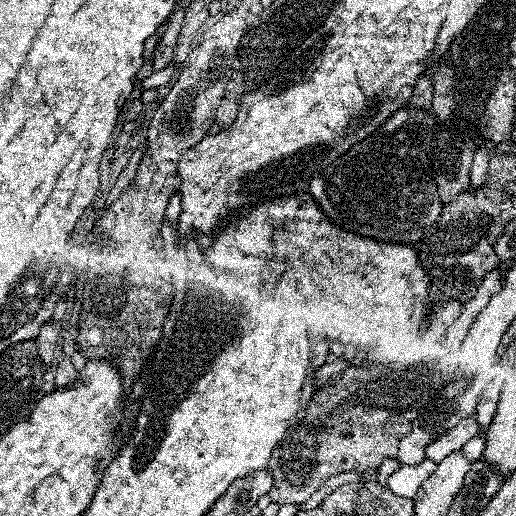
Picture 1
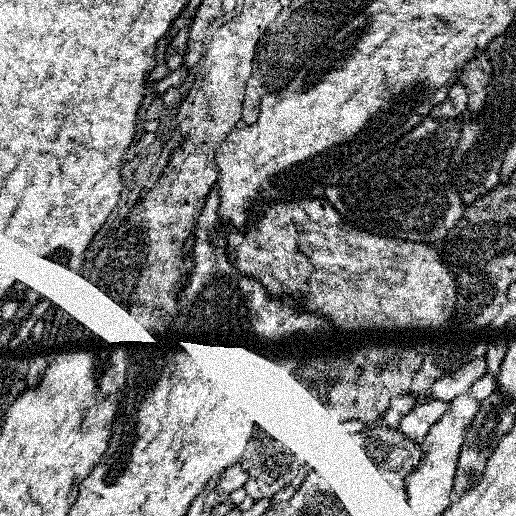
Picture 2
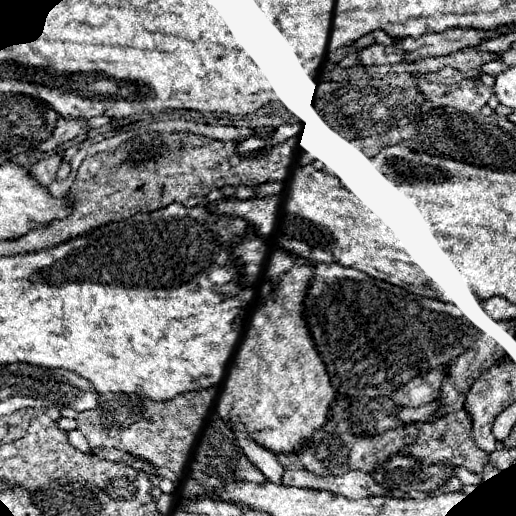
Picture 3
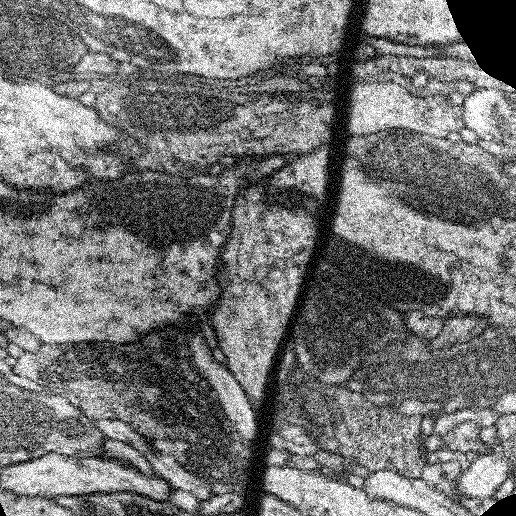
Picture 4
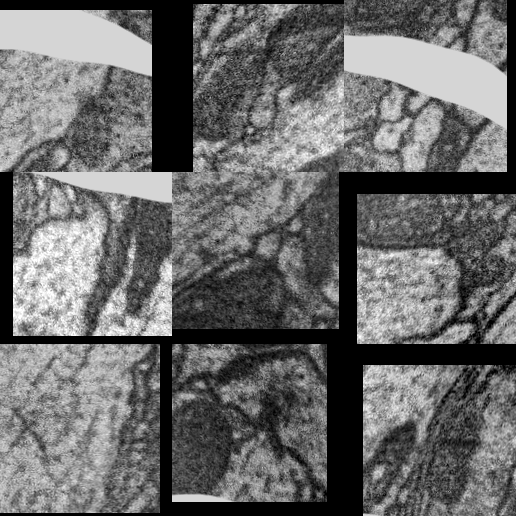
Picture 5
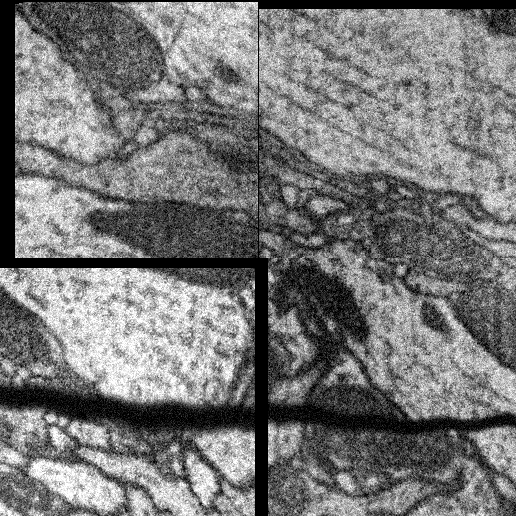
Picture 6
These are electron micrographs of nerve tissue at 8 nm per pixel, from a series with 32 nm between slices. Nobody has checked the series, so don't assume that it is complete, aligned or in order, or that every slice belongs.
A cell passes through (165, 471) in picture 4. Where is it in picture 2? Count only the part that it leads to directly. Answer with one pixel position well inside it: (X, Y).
(460, 382)

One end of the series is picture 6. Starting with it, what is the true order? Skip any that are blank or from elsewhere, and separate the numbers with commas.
6, 3, 5, 1, 2, 4

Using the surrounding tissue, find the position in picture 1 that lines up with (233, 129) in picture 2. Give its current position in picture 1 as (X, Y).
(202, 134)

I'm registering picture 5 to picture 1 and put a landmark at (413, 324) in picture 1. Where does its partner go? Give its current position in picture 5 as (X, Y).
(443, 308)

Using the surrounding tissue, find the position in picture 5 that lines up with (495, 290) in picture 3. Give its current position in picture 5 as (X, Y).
(253, 234)

